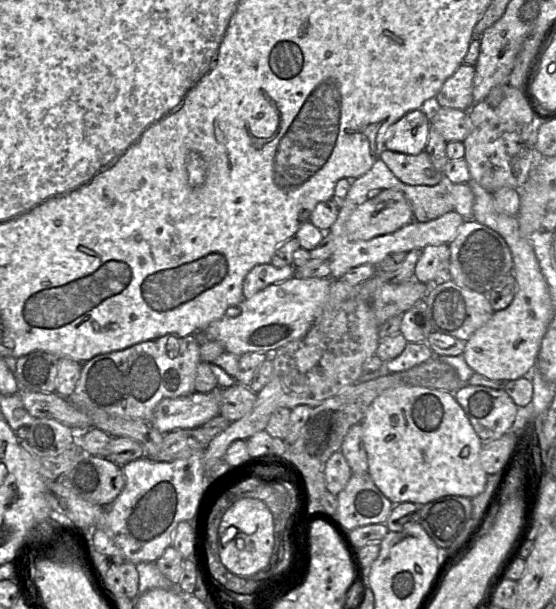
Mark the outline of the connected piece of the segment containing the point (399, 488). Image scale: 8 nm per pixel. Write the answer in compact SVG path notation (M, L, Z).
M398 386L388 389L375 398L361 425L368 473L377 488L393 504L426 504L446 495L473 498L485 489L488 474L480 462L483 441L454 393L422 386Z

